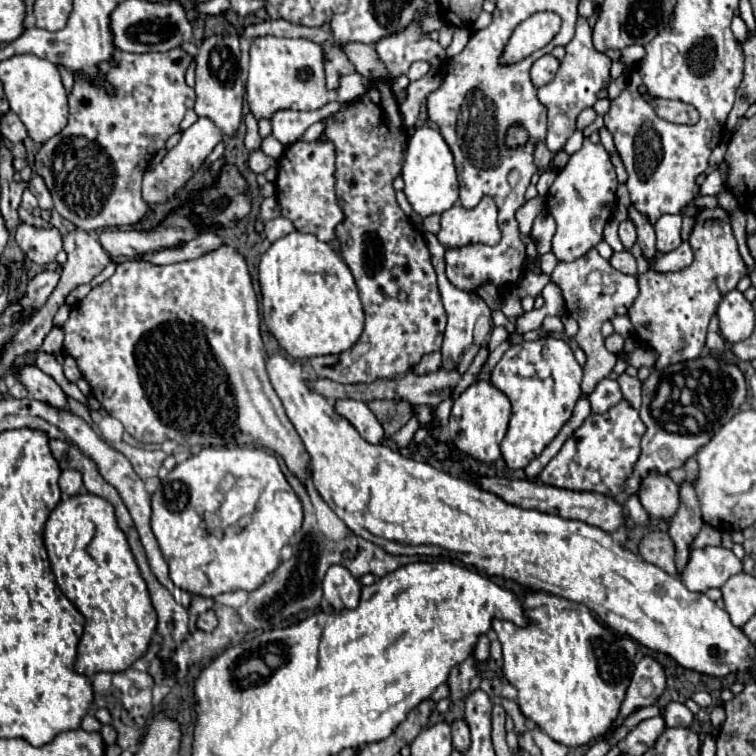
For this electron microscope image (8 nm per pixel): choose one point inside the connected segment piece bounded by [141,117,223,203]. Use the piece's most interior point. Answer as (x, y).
(187, 156)

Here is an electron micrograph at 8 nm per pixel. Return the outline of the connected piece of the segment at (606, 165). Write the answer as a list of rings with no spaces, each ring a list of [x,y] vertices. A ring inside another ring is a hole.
[[[585,139],[583,147],[575,151],[569,163],[557,173],[545,197],[547,211],[557,225],[557,231],[551,239],[551,253],[557,257],[557,261],[575,261],[603,239],[603,227],[615,211],[615,191],[617,175],[607,151],[601,143],[595,145]]]

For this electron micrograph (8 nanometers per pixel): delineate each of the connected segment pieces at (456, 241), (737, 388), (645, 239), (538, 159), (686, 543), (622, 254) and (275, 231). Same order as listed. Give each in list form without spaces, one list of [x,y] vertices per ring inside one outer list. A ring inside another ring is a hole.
[[[487,195],[477,207],[465,209],[463,205],[453,205],[441,215],[441,231],[437,239],[443,247],[461,247],[469,243],[499,243],[497,227],[497,207]]]
[[[713,353],[697,357],[695,361],[669,365],[663,371],[653,371],[643,383],[643,405],[639,415],[647,431],[641,439],[641,455],[633,465],[633,473],[625,479],[625,497],[639,493],[641,481],[649,471],[667,475],[671,469],[683,467],[685,461],[691,459],[739,411],[745,397],[747,385],[741,369],[735,363],[719,361]],[[665,383],[669,385],[669,397],[655,409],[651,405]]]
[[[629,207],[629,215],[631,215],[631,221],[635,223],[637,227],[637,237],[639,237],[639,245],[641,245],[641,251],[645,255],[645,259],[649,263],[655,261],[655,231],[653,231],[653,225],[647,223],[647,217],[643,217],[643,213],[639,213],[635,207]]]
[[[535,143],[535,153],[533,153],[533,157],[535,157],[535,165],[539,167],[539,169],[547,169],[549,165],[551,165],[551,159],[553,159],[553,153],[545,147],[545,143]]]
[[[685,483],[681,485],[681,505],[675,517],[669,521],[669,535],[675,543],[675,565],[677,565],[677,575],[683,573],[689,553],[691,553],[691,541],[697,537],[697,533],[703,527],[701,519],[701,509],[699,501],[695,495],[695,489]]]
[[[627,249],[619,251],[619,253],[613,253],[613,257],[609,261],[611,261],[611,265],[617,271],[627,273],[627,275],[637,275],[637,261],[635,261],[635,257]]]
[[[277,217],[277,219],[271,219],[271,221],[265,221],[265,235],[267,239],[273,243],[285,235],[289,235],[293,231],[293,223],[285,217]]]

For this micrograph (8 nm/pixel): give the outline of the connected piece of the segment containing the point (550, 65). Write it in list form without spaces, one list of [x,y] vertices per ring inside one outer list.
[[[543,55],[531,67],[531,81],[533,81],[533,85],[537,89],[543,87],[543,85],[547,85],[549,81],[553,81],[557,69],[559,69],[559,61],[553,55]]]

